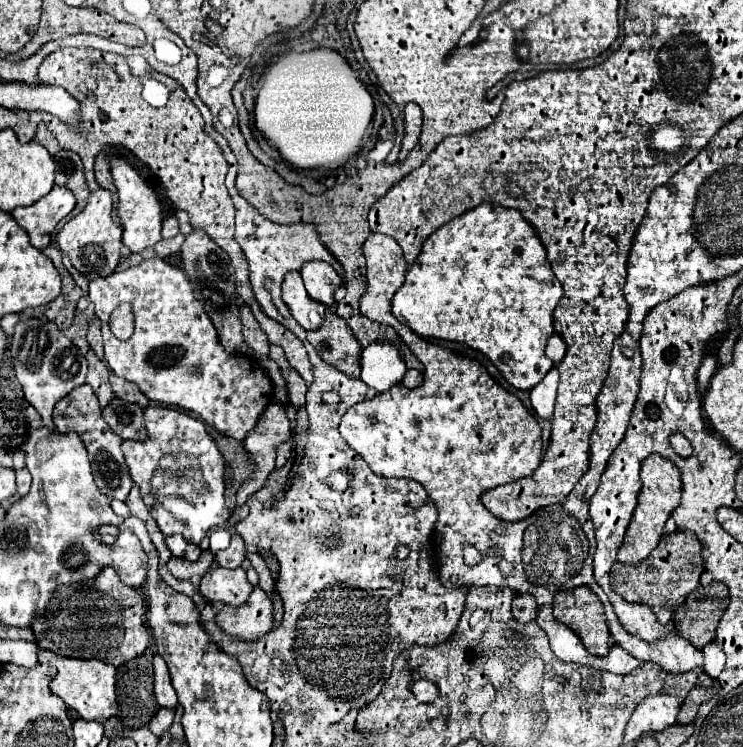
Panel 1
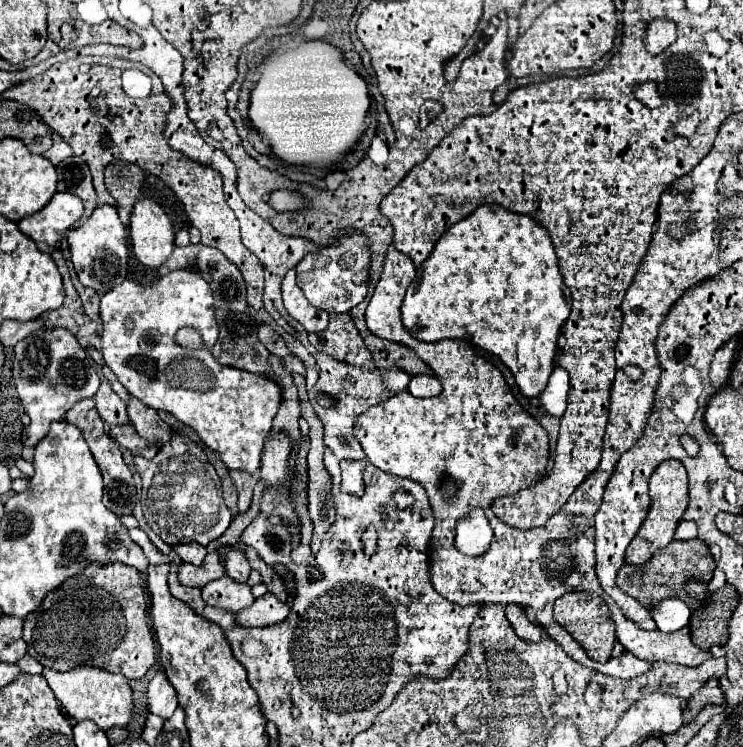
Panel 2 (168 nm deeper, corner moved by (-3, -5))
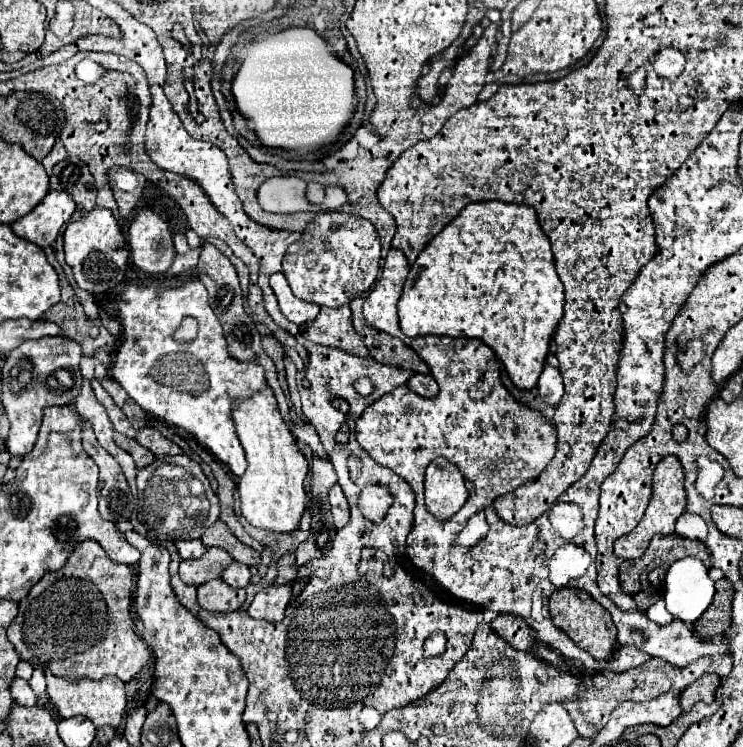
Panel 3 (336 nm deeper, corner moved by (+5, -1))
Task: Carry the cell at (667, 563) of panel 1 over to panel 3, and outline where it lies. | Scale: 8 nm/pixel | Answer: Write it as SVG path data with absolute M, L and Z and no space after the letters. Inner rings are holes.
M671 534L671 536L653 536L649 548L645 550L645 554L637 560L623 560L621 566L619 566L619 580L621 580L621 588L635 596L639 592L645 590L645 586L651 586L655 590L661 590L663 588L663 580L665 580L665 574L669 570L669 566L673 562L677 562L677 558L685 558L685 556L695 556L699 558L701 562L705 564L711 564L711 556L707 552L707 546L701 542L701 540L687 540L687 538L681 538L677 534Z

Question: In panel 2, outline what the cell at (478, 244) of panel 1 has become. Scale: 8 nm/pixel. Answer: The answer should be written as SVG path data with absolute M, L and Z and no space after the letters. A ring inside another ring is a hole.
M483 204L451 226L435 244L429 258L417 268L417 276L409 284L401 306L401 320L417 340L439 342L455 338L499 356L513 372L521 394L533 398L545 390L555 368L559 328L565 324L569 312L571 294L559 274L549 232L525 214L509 212L497 204Z

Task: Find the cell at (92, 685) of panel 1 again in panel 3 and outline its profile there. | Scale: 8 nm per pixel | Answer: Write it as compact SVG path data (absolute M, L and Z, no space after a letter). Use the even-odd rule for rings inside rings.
M45 672L45 680L47 680L47 696L53 702L53 706L57 708L57 712L59 712L61 718L71 718L71 716L83 714L97 728L99 726L105 726L105 724L117 728L121 724L127 698L125 698L125 684L119 678L105 676L101 680L91 680L91 678L65 680L65 678L59 678L55 674Z

